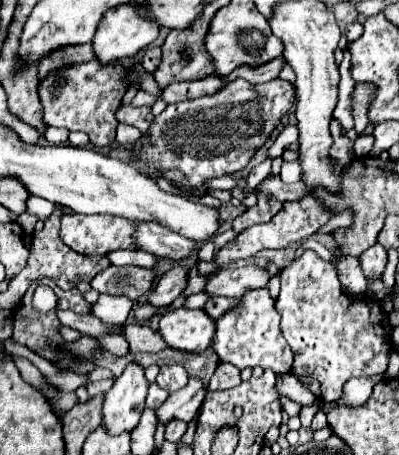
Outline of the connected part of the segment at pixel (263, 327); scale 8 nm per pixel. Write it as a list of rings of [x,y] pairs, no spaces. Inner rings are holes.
[[[268,288],[244,292],[242,300],[220,320],[216,320],[216,332],[210,348],[214,348],[214,352],[218,354],[218,362],[228,362],[240,370],[259,366],[271,369],[276,375],[291,371],[294,354],[280,332],[280,316],[276,314],[274,300],[266,296],[266,292]]]

